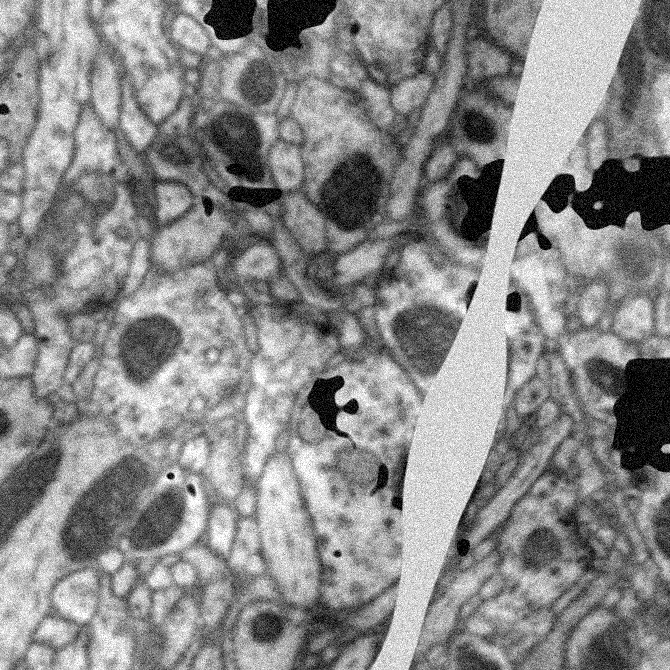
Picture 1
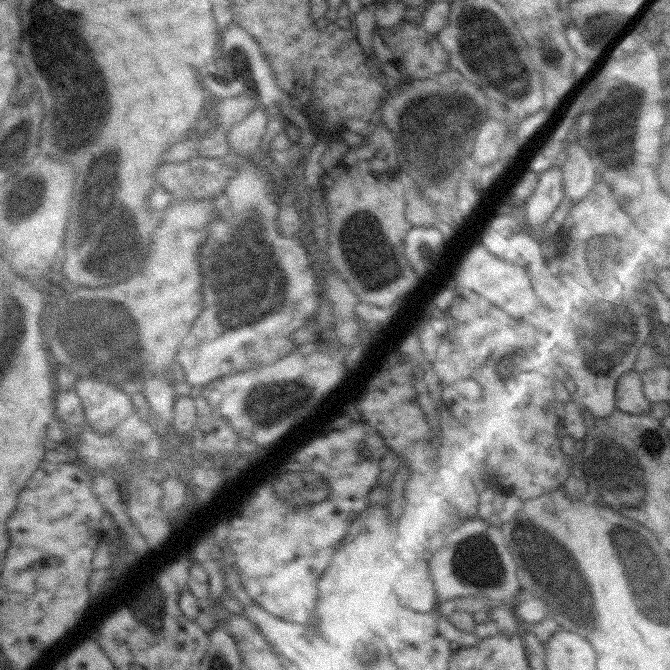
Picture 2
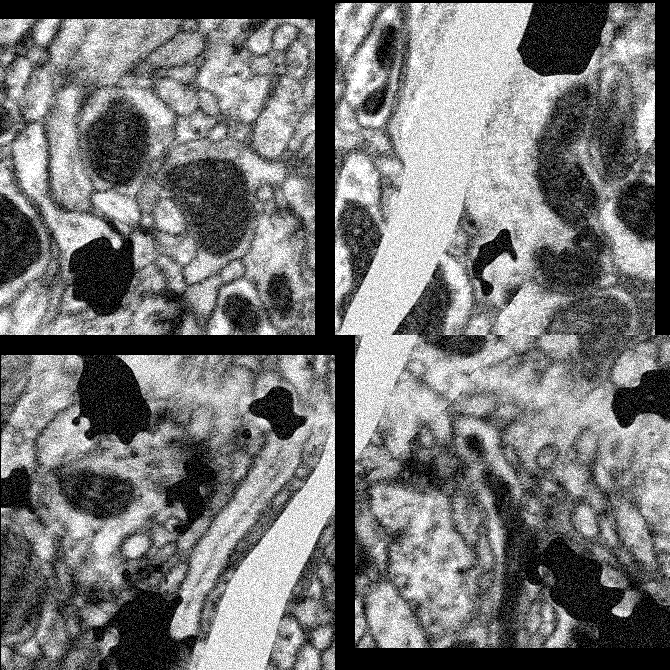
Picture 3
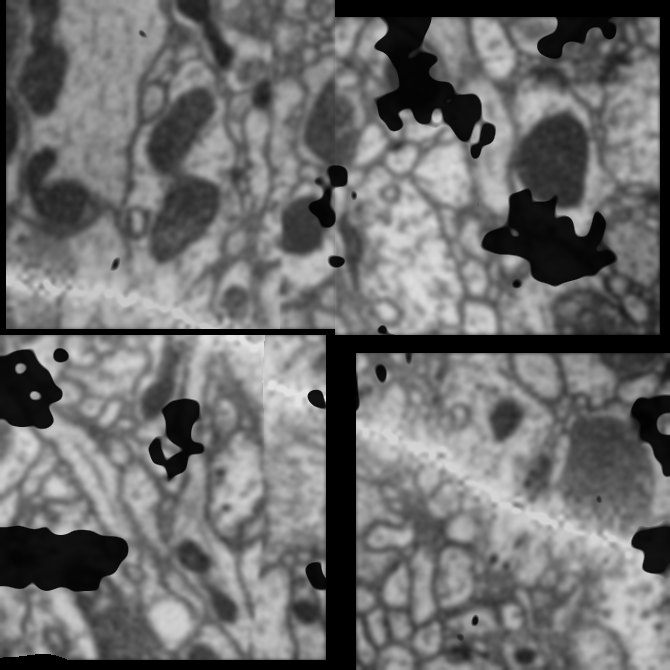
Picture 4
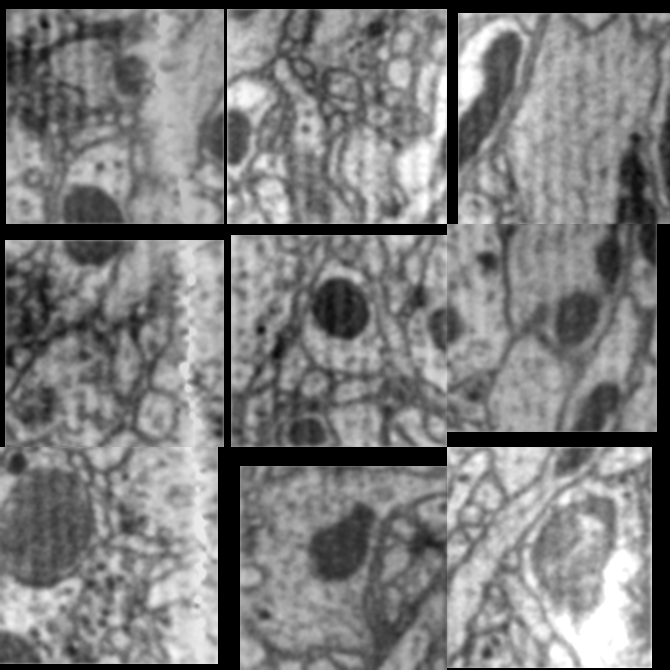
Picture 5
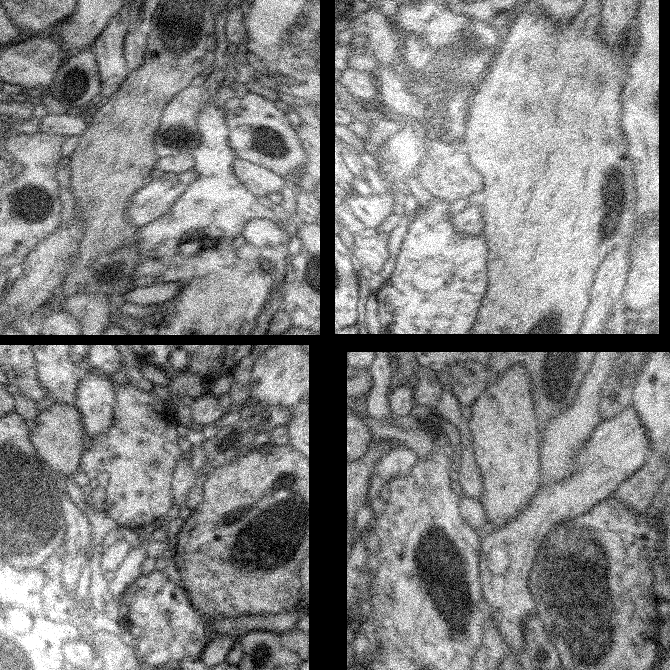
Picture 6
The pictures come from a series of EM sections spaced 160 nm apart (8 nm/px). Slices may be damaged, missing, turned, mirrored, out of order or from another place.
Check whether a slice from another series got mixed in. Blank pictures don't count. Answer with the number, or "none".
none

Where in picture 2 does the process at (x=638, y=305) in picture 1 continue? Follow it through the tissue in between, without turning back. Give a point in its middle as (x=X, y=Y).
(x=104, y=407)

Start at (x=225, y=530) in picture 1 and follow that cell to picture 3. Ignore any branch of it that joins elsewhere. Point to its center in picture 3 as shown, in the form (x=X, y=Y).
(x=309, y=668)

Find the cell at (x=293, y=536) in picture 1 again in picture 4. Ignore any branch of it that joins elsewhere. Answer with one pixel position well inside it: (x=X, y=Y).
(x=262, y=607)

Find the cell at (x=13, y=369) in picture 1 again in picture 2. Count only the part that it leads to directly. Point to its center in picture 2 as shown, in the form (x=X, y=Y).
(x=629, y=397)

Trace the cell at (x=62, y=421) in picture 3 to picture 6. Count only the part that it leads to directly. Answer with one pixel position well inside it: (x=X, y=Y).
(x=60, y=436)

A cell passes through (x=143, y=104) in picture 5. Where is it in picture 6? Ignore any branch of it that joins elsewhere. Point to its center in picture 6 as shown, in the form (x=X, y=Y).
(x=109, y=47)

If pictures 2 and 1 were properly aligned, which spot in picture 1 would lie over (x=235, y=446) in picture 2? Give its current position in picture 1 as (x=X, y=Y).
(x=512, y=402)

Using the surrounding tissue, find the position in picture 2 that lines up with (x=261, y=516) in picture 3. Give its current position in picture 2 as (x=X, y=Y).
(x=397, y=409)

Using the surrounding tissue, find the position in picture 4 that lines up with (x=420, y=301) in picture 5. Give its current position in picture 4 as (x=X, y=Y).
(x=229, y=179)

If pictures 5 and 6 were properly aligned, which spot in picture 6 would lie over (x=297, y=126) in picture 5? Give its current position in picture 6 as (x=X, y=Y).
(x=245, y=113)

